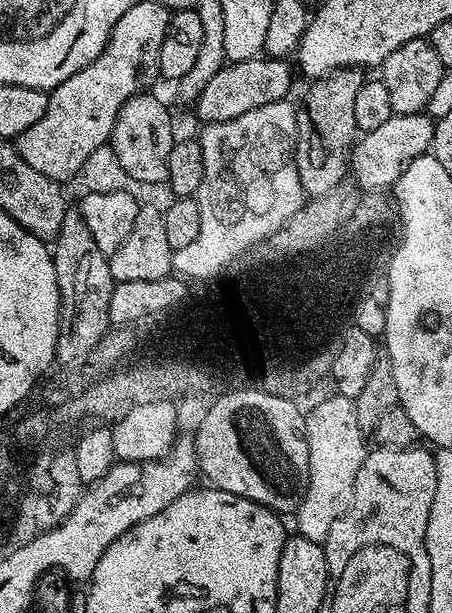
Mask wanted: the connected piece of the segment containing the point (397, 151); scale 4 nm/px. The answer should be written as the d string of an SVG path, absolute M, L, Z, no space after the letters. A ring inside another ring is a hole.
M427 114L415 116L393 115L382 126L363 133L352 145L350 153L350 174L353 175L355 187L384 188L395 184L396 179L404 172L404 167L415 158L423 156L432 147L433 117Z

